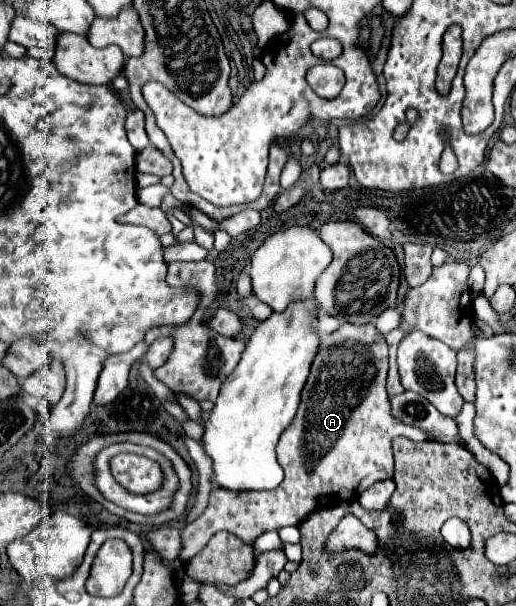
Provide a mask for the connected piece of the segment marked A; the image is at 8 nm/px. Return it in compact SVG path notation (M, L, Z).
M341 324L335 332L321 338L317 356L313 358L309 380L301 392L301 404L293 424L285 428L281 440L277 444L277 462L285 470L285 480L275 490L265 492L245 492L233 494L223 488L211 490L209 506L205 512L189 524L181 532L183 548L181 560L189 560L199 550L205 548L209 538L221 530L227 530L239 536L245 544L253 546L253 540L269 530L279 530L283 526L299 526L307 514L327 502L327 494L331 494L331 502L353 502L363 490L367 490L373 482L381 482L393 476L393 452L391 438L393 436L413 436L413 441L423 442L429 439L428 434L421 428L407 426L397 422L391 416L389 396L385 390L387 382L387 342L383 334L377 332L375 324Z

